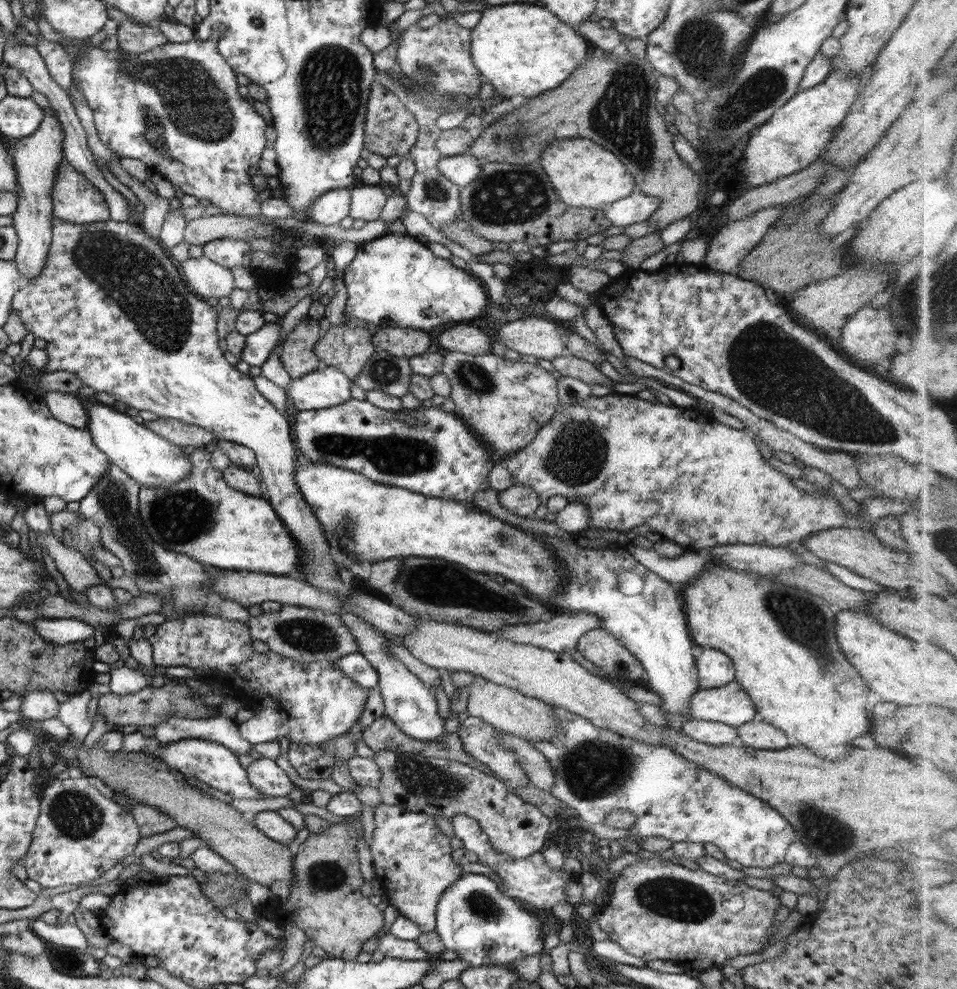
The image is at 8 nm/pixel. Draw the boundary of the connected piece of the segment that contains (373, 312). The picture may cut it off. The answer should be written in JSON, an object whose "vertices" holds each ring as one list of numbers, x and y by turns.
{"vertices":[[390,234,359,245,356,256,344,270,343,281,348,294,343,316,347,322,365,320,372,329,398,326,433,334,451,325,487,317,488,298,482,284,472,274,456,267,450,259,434,255,423,239,410,235]]}

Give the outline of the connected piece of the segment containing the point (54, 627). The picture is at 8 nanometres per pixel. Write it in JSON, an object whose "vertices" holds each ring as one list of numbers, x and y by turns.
{"vertices":[[70,618,39,620,32,624,38,636,50,641,54,645,64,645,88,640,94,637,94,627,82,620,70,620]]}

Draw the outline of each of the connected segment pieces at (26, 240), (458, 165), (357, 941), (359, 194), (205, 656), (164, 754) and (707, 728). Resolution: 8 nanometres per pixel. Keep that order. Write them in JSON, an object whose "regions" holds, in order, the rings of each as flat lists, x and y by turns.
{"regions":[[[34,92,30,98,42,108,44,118,34,132,34,135,22,138,14,145,14,149,8,147,12,153,12,162,15,164,16,179,19,182,17,192,17,209,13,216,12,228,16,229,19,236,17,255,13,260,18,264,20,274,26,281,33,280,43,274,43,268,47,264,47,255,51,248,52,221,54,217,54,204,51,190,55,183,56,174,60,172,60,164,64,162,63,145,64,131,60,121,56,119,56,113,50,108,50,103,44,94]],[[471,154,443,157,438,163,438,170,442,176,449,178,454,184,464,187,480,177,481,164,482,162]],[[346,823,331,824,320,834,313,832,306,841,300,844,294,859,293,883,290,887,289,897,280,900,272,898,269,905,256,907,262,916,271,916,277,924,284,928,285,924,298,926,304,930,307,939,314,942,314,946,322,948,328,957,342,960,356,960,362,951,362,944,384,926,383,906,376,906,361,893,363,876,360,872,357,855,357,836,359,830]],[[358,183,351,188,349,215,364,223,380,219,380,213,387,201,387,196,378,185]],[[187,615,182,619,165,621,156,626,156,632,148,638,153,649,153,661,158,666,187,666,217,670,211,674,218,685,230,688,230,696,242,701,244,707,253,713,249,724,240,725,239,731,250,744,272,742,288,736,291,743,297,745,322,746,326,740,350,734,351,726,360,720,364,706,368,702,368,689,362,688,348,678,333,662,335,660,317,660,301,662,290,657,282,657,274,652,258,654,253,649,250,624,242,621,230,621,222,617]],[[189,738,178,742,162,743,162,749,158,748,155,753,156,758,166,763,172,770,181,772,186,776,194,776,200,782,208,784,212,788,217,788,220,792,225,792,233,799,244,798,244,800,254,800,254,798,265,798,266,795,257,789,247,777,246,769,240,764,237,754,234,754,226,746,210,740,200,738]],[[688,720,682,724,682,732,692,740,714,746,732,745,739,747,744,745,743,740,740,740,736,732,736,727,708,720]]]}

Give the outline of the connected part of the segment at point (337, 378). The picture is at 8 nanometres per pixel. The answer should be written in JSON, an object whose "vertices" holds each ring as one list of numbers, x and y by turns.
{"vertices":[[321,365,315,372,292,379,288,396,298,411,330,408,350,400,352,381,337,368]]}

